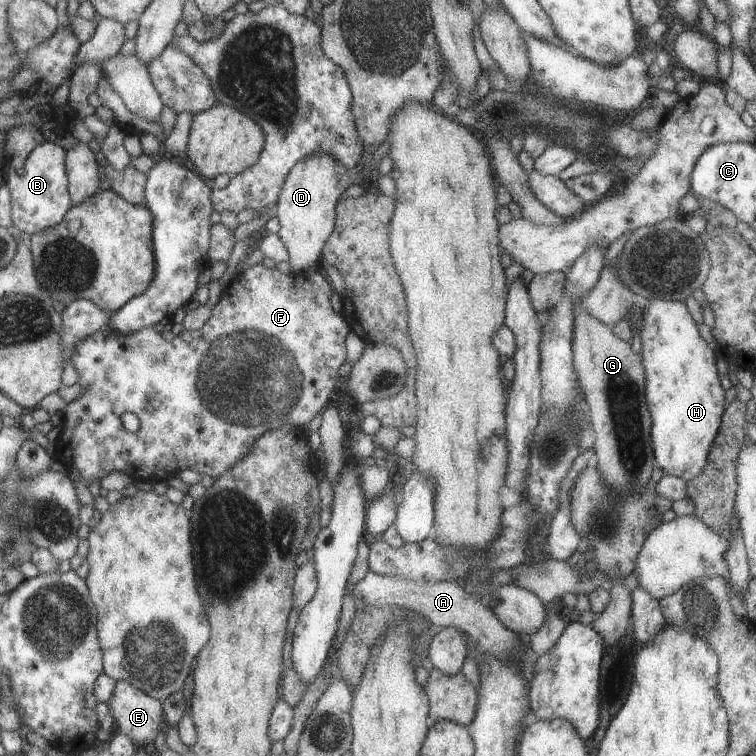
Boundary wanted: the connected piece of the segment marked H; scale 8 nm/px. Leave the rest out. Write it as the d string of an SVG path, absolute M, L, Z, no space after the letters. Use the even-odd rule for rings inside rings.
M649 299L642 304L645 308L638 333L645 374L643 388L652 423L652 454L665 475L679 477L687 484L703 470L727 406L715 368L716 354L699 336L683 303Z

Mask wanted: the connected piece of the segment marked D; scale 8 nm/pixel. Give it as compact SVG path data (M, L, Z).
M312 155L296 163L287 174L281 186L277 203L273 207L272 215L277 218L280 225L277 235L281 238L285 250L287 250L289 256L287 262L291 266L293 274L304 273L309 268L321 265L321 250L335 226L336 203L340 200L341 194L355 183L356 174L359 170L359 166L355 166L353 169L344 168L328 155Z

